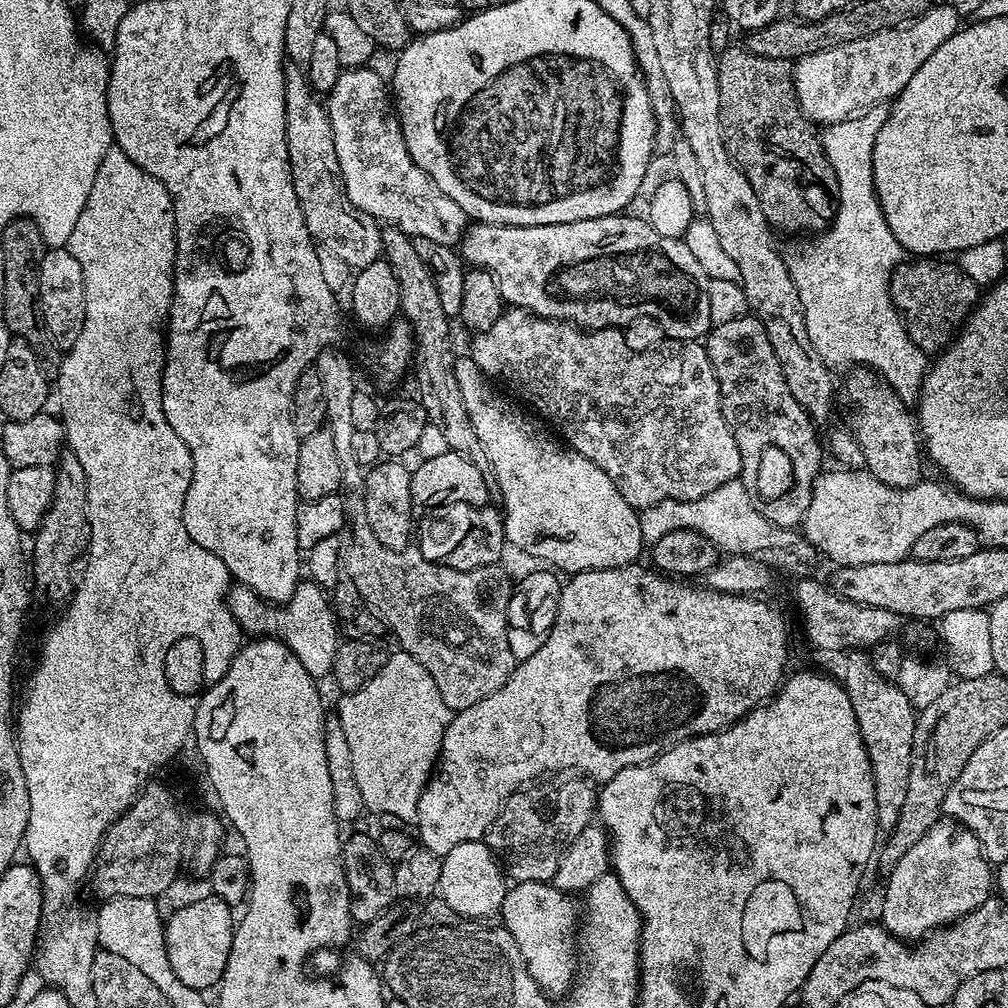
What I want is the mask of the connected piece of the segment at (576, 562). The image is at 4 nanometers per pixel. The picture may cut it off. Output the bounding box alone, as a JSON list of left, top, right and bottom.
[456,358,646,574]

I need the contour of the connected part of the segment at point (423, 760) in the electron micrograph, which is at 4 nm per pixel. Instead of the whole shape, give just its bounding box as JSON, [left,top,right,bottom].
[326,650,453,826]

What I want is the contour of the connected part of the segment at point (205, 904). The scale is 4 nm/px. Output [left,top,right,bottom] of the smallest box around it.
[164,894,234,992]

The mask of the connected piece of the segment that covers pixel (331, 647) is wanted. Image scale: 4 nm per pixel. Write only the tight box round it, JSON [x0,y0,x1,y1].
[227,578,338,678]

